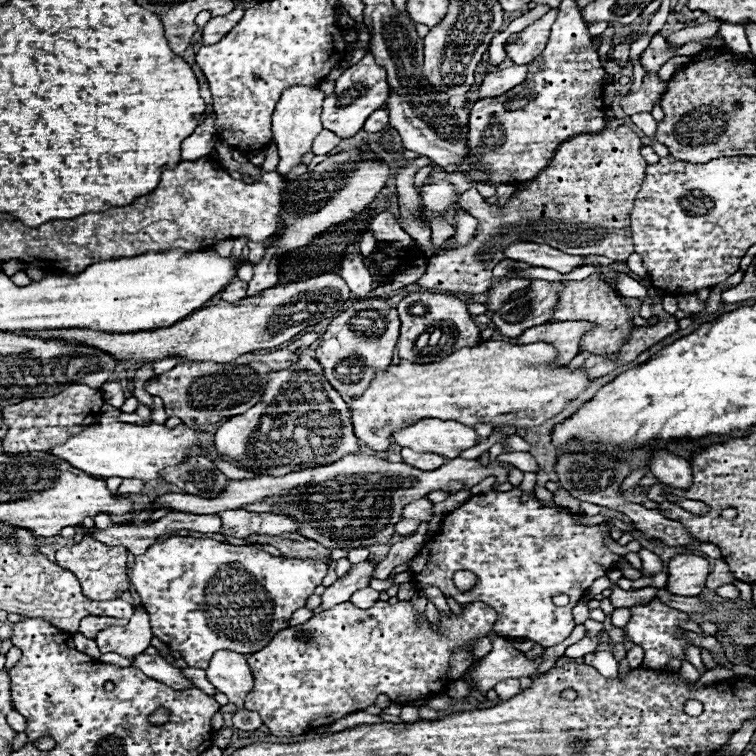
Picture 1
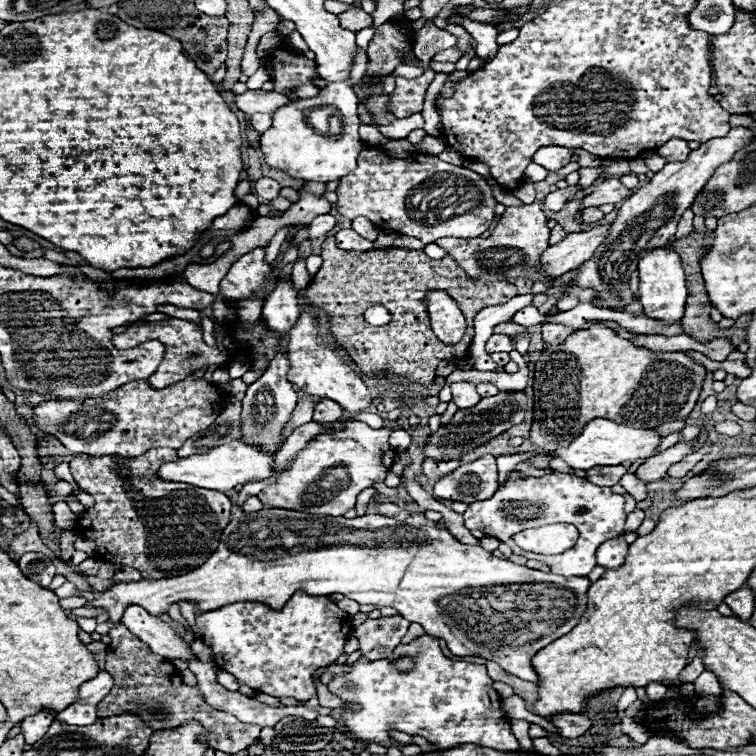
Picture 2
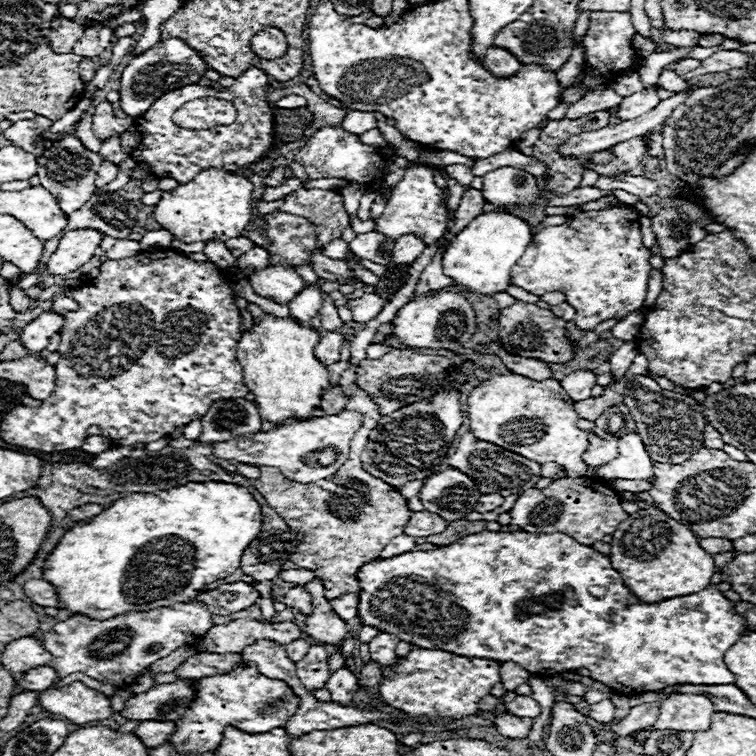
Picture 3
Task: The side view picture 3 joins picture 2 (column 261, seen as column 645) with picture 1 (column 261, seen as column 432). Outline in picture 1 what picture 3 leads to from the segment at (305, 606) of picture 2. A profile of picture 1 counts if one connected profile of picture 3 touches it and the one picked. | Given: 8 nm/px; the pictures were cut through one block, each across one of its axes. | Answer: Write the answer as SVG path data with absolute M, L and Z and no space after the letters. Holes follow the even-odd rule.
M172 536L152 544L142 556L136 556L136 564L128 572L128 578L136 586L142 606L150 614L154 636L168 644L170 650L180 652L188 666L206 668L210 656L214 656L218 648L230 648L238 654L262 650L276 632L288 628L292 614L306 606L308 596L322 584L328 570L328 564L322 560L270 556L254 546L230 546L212 538Z

